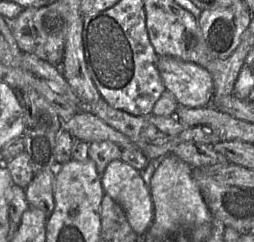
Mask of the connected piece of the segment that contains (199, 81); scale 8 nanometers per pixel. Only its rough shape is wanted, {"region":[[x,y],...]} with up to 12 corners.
{"region":[[159,56],[165,89],[181,107],[206,107],[211,73],[193,62]]}

